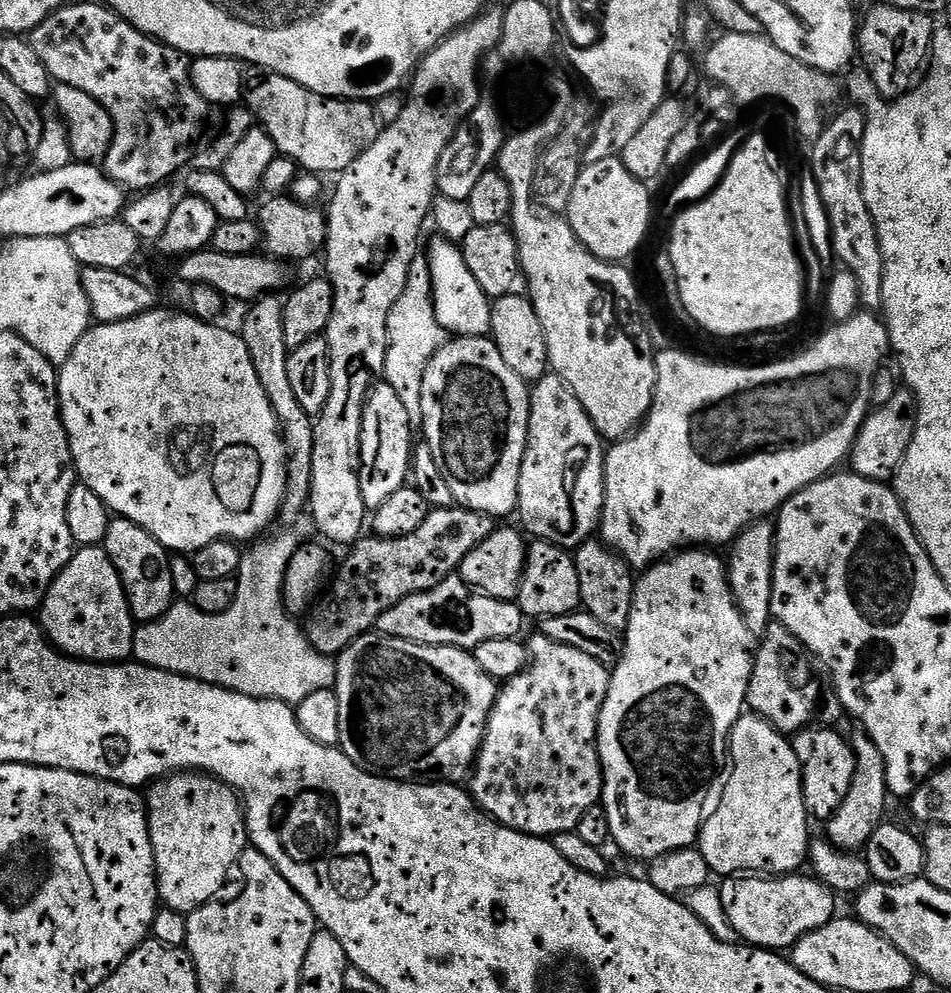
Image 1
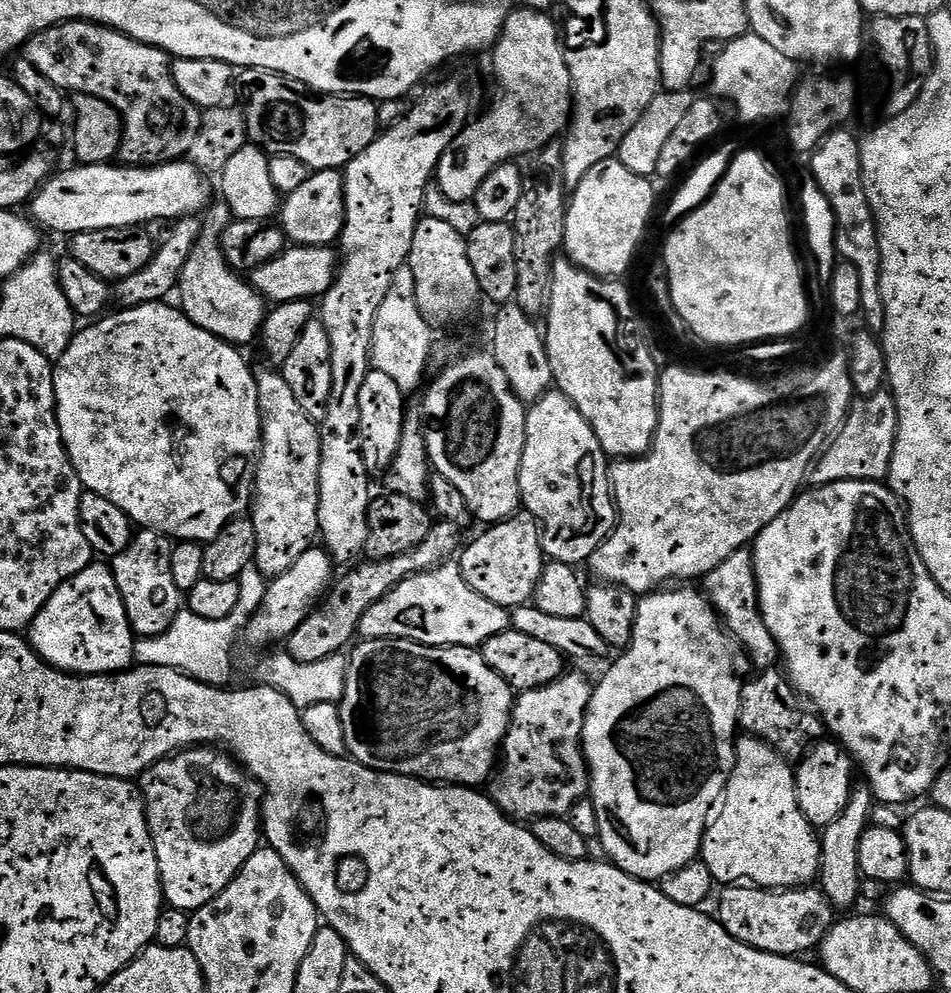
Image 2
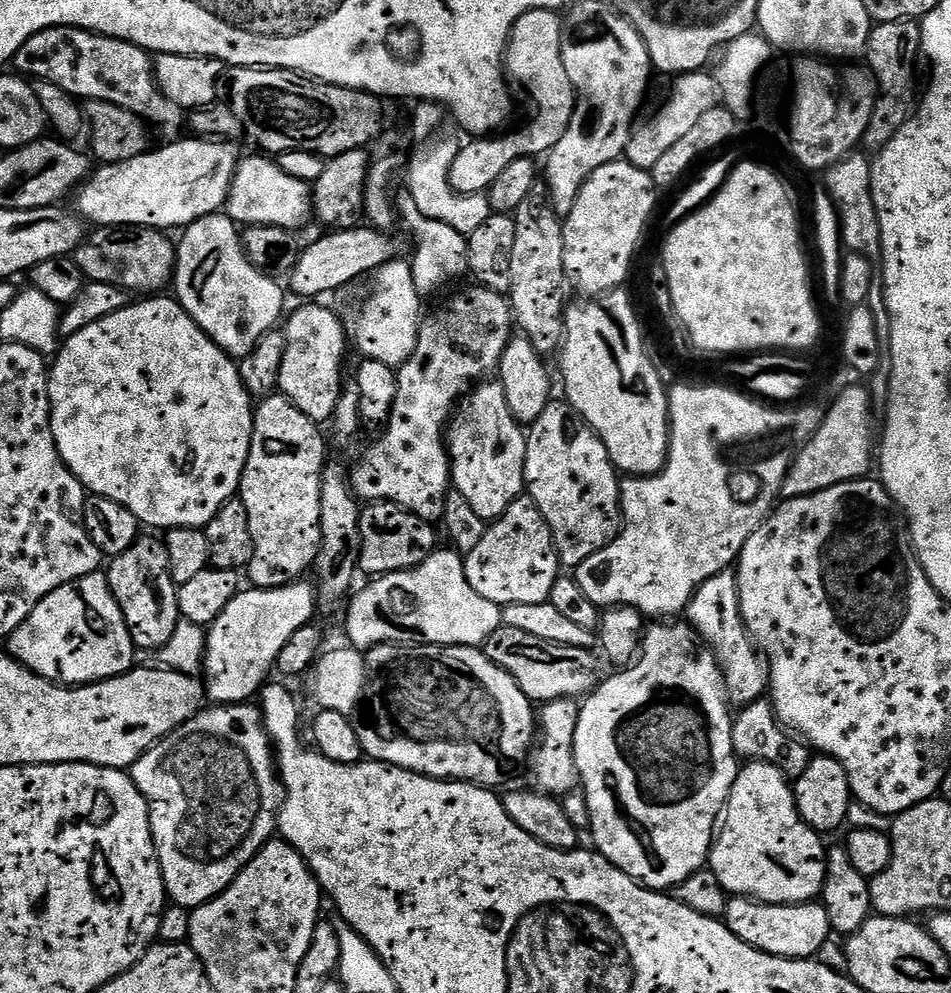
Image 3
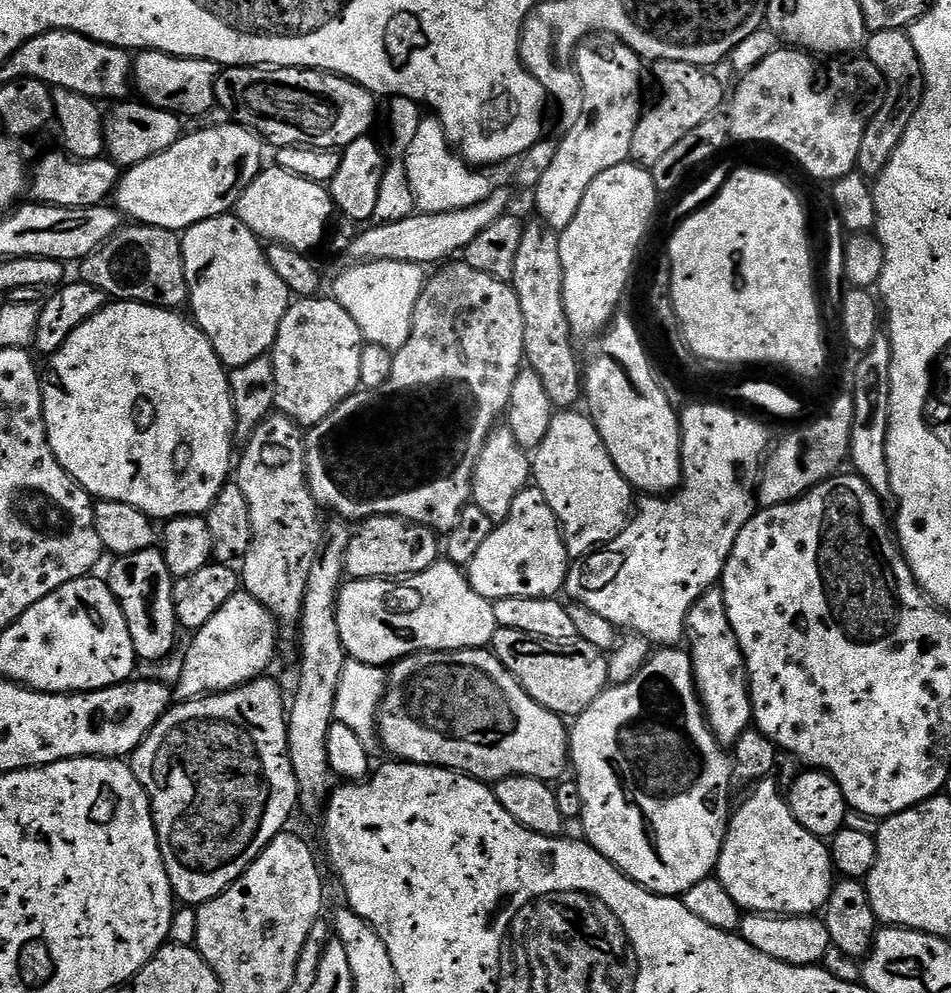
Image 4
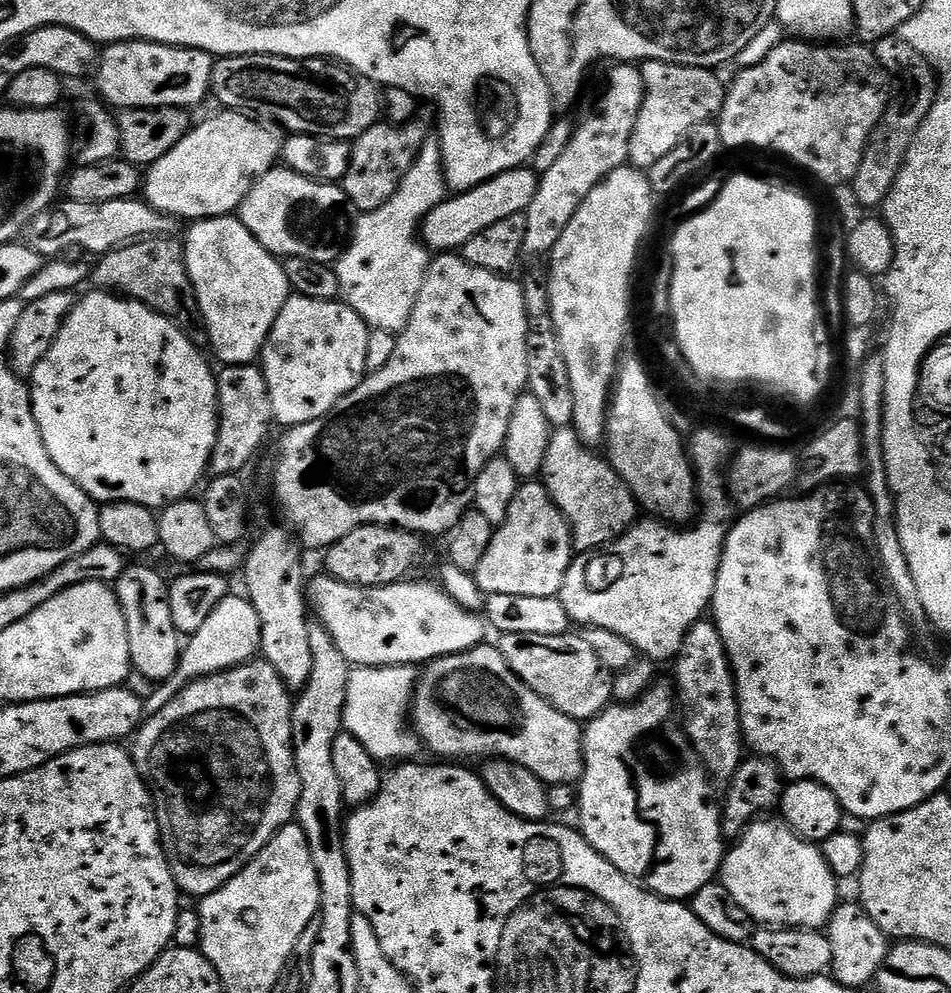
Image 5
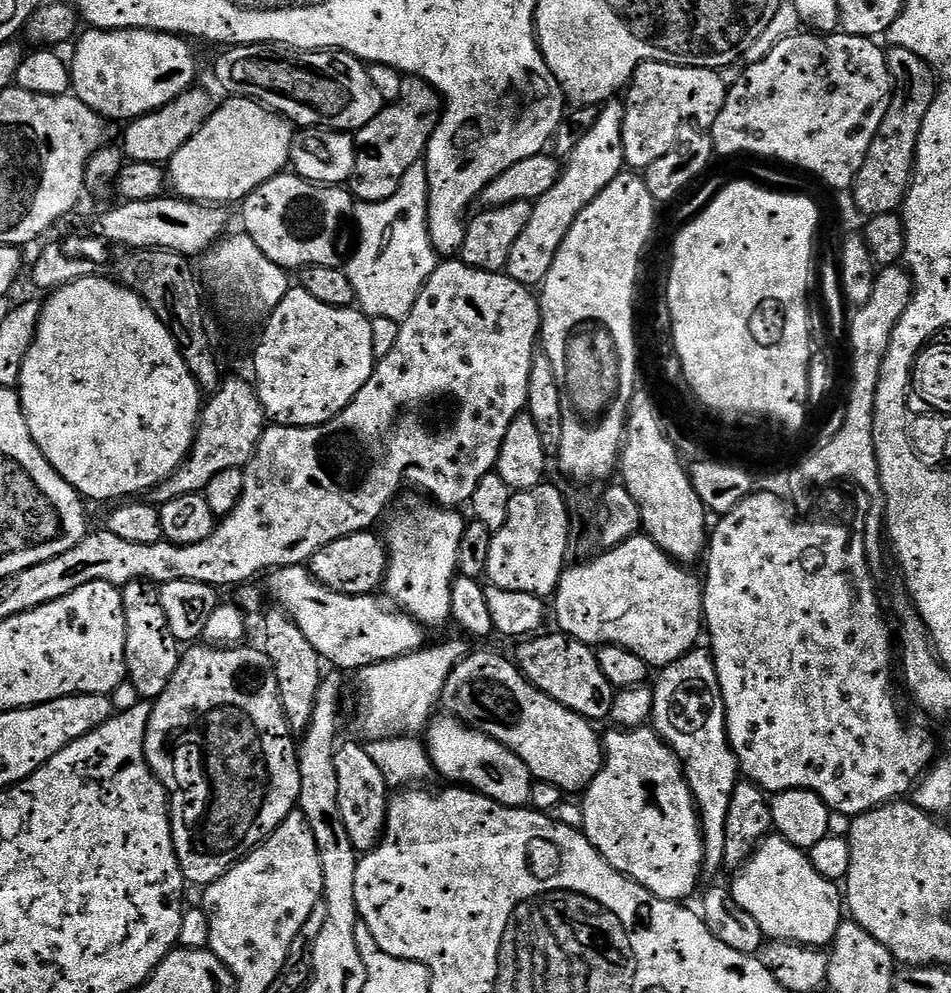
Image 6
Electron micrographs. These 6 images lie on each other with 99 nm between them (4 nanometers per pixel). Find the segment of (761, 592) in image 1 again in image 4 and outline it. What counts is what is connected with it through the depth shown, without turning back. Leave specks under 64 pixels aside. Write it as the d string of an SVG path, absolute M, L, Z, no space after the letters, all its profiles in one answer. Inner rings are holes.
M723 587L709 588L700 595L698 602L694 602L694 606L690 606L684 630L694 666L696 690L700 693L700 705L704 707L704 717L708 719L708 725L712 727L719 744L736 744L738 738L742 738L742 734L754 724L752 695L748 689L748 667L744 664L742 646L738 646L738 638L726 614Z

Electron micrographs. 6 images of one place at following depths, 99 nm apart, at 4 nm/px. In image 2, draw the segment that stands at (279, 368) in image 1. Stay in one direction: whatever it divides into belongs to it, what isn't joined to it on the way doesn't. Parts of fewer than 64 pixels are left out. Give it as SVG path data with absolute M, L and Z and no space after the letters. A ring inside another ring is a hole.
M272 366L256 368L262 443L256 466L256 490L250 519L258 538L255 567L265 577L286 574L304 551L313 547L320 531L318 522L318 470L320 469L320 426L302 410L290 391L283 371Z

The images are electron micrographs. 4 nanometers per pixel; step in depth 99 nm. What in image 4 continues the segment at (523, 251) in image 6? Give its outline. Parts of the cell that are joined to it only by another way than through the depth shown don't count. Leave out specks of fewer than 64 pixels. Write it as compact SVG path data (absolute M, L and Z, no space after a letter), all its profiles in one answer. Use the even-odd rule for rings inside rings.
M611 34L590 35L576 47L574 67L582 89L578 100L580 117L564 137L559 137L554 162L534 190L536 212L540 215L537 217L550 227L563 230L570 226L586 190L590 190L590 182L610 166L629 163L634 130L642 115L639 63L629 48Z

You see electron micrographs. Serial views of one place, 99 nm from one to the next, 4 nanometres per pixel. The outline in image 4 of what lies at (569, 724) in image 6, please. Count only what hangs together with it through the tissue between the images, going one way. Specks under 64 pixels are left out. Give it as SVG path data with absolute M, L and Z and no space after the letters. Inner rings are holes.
M461 648L459 652L415 652L413 656L404 656L391 665L387 673L388 688L384 691L384 701L380 703L378 717L378 735L383 751L389 752L389 757L400 762L410 764L433 764L435 768L453 768L456 772L464 772L473 776L475 780L495 782L505 780L511 776L529 776L545 782L556 782L565 775L570 768L570 732L565 721L556 713L546 710L508 673L506 666L491 650L482 648Z

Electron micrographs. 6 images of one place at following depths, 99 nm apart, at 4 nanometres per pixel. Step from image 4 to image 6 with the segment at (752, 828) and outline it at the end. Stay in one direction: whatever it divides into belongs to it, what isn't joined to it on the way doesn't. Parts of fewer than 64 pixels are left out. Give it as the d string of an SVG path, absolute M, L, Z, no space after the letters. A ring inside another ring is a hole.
M770 834L760 843L753 856L735 873L730 883L730 891L734 902L746 910L746 914L754 917L760 929L769 941L785 940L791 944L805 944L811 948L824 948L831 945L842 919L842 892L837 881L822 878L818 870L810 862L807 851L796 848L786 838Z

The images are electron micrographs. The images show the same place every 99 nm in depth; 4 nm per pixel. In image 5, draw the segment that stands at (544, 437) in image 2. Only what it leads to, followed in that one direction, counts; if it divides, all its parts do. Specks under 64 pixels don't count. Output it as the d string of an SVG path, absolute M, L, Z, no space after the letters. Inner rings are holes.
M575 428L555 429L542 473L542 482L572 528L572 546L577 553L594 552L611 544L638 520L638 505L632 491L603 455L595 456L592 452L595 451L576 437Z

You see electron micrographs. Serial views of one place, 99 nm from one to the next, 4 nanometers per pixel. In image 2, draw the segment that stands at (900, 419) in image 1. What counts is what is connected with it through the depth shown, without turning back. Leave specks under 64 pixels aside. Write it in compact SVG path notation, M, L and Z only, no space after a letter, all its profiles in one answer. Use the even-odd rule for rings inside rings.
M881 390L872 396L857 399L840 431L812 465L811 483L819 486L847 480L887 481L899 426L899 412L891 391Z

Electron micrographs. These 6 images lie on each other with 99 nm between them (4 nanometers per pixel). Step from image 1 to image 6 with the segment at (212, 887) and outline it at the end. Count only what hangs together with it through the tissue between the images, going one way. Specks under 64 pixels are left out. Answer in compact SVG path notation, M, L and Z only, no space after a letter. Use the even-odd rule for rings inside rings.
M204 642L189 647L181 655L174 678L170 678L166 690L152 704L144 757L168 791L171 807L175 809L172 841L189 885L207 886L222 878L222 874L259 846L290 813L297 811L300 803L298 744L288 730L274 666L259 647L244 647L209 646Z

